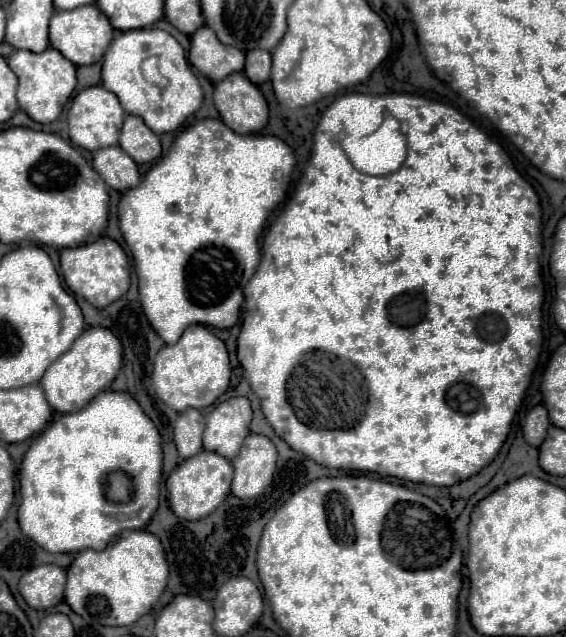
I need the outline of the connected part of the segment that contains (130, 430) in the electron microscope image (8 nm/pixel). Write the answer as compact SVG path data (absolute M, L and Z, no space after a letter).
M103 390L83 410L53 420L25 452L19 470L21 531L53 554L73 554L87 548L105 550L121 530L145 528L155 514L159 504L161 464L161 436L137 400L125 392Z

